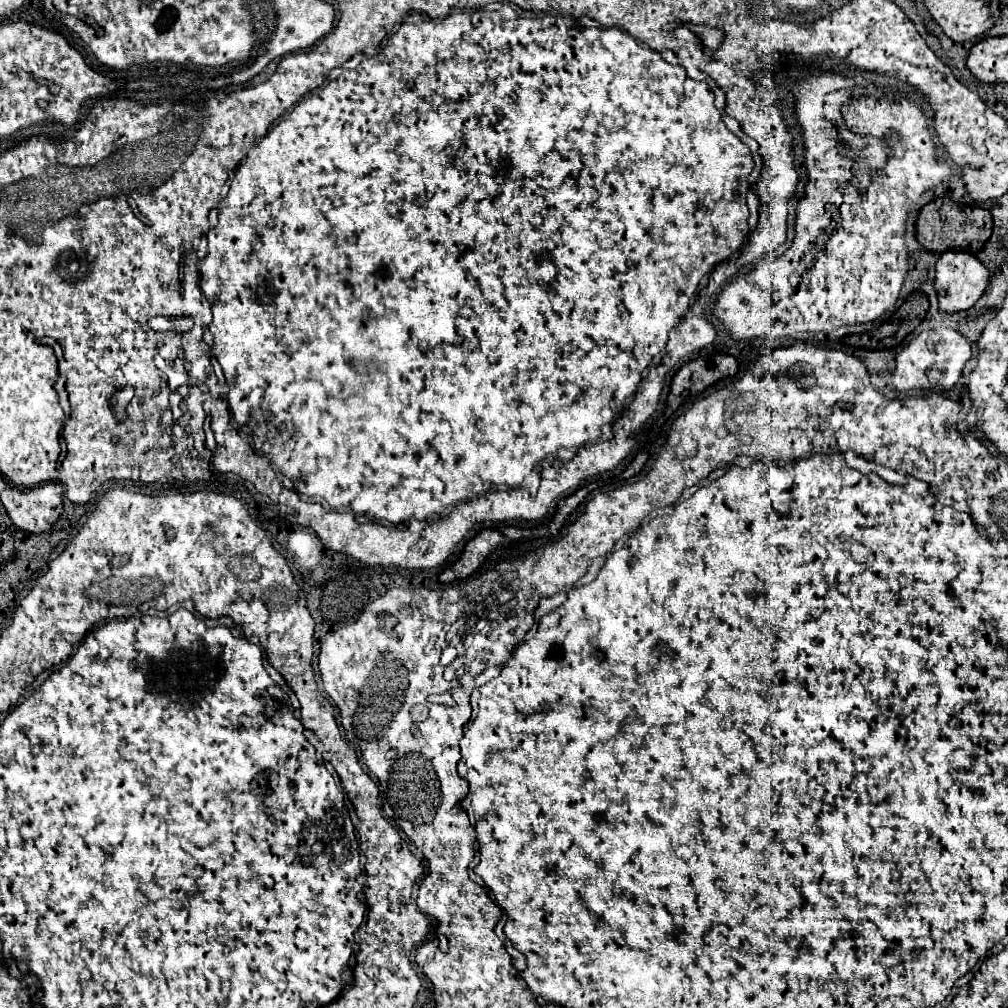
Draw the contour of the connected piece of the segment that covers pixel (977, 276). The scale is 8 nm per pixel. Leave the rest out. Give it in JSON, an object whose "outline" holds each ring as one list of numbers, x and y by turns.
{"outline":[[945,252,935,266,939,310,969,310,989,286,989,270,969,252]]}

